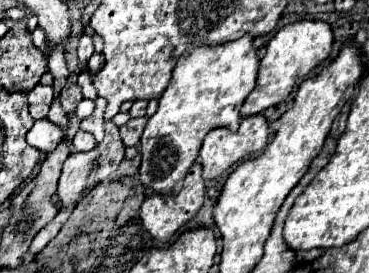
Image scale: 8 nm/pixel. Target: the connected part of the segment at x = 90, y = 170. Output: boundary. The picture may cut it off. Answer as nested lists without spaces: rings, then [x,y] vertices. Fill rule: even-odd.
[[[108,120],[106,121],[106,136],[96,148],[92,148],[90,152],[76,152],[76,154],[70,154],[66,158],[60,180],[58,180],[58,192],[56,192],[58,206],[68,208],[68,206],[76,204],[92,186],[106,180],[110,174],[114,174],[114,170],[118,168],[122,158],[124,158],[124,144],[120,140],[118,128],[112,124],[112,121]]]

